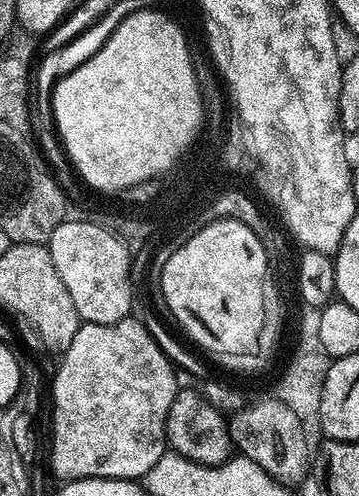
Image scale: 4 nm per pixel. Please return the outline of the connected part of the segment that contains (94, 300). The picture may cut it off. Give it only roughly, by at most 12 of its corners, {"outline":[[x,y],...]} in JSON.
{"outline":[[64,220],[53,268],[83,322],[132,313],[131,255],[98,221]]}

